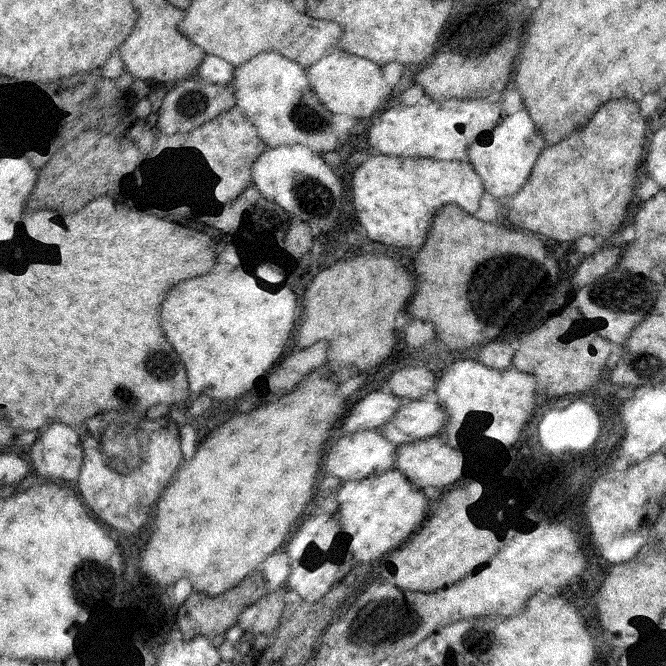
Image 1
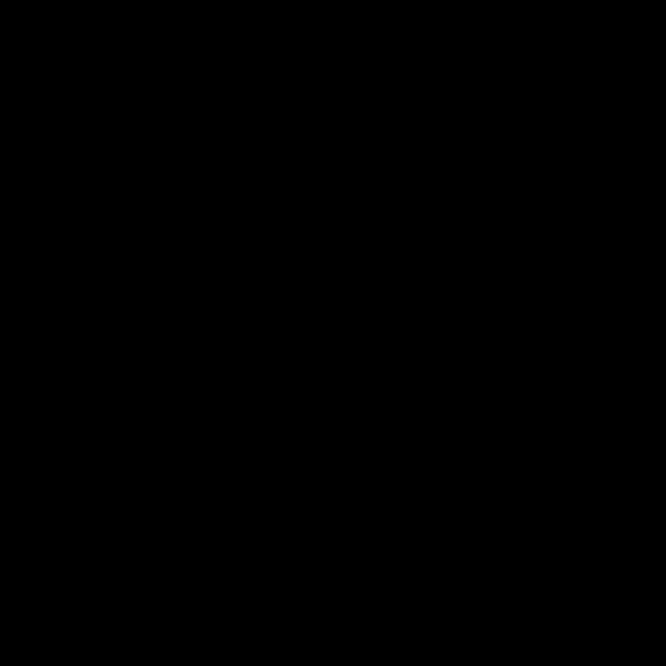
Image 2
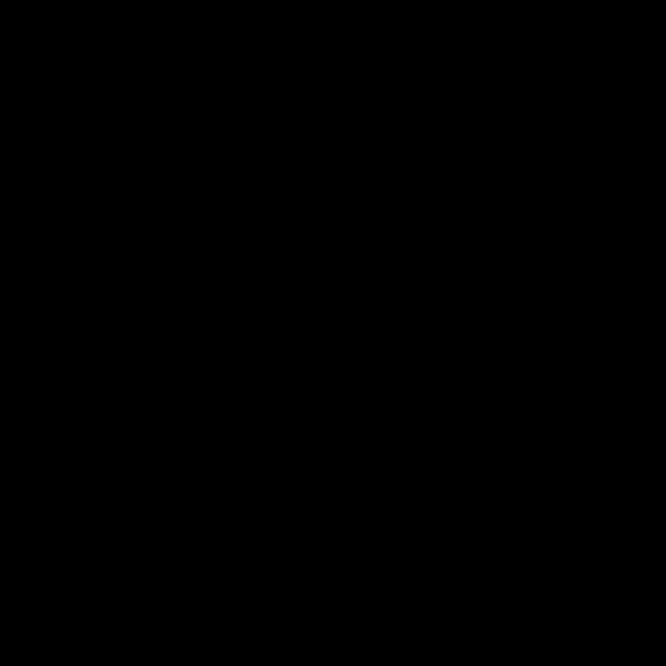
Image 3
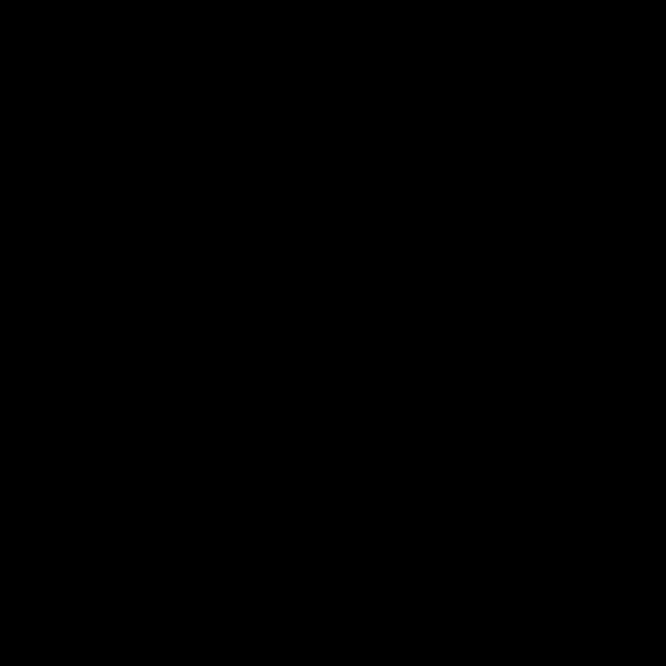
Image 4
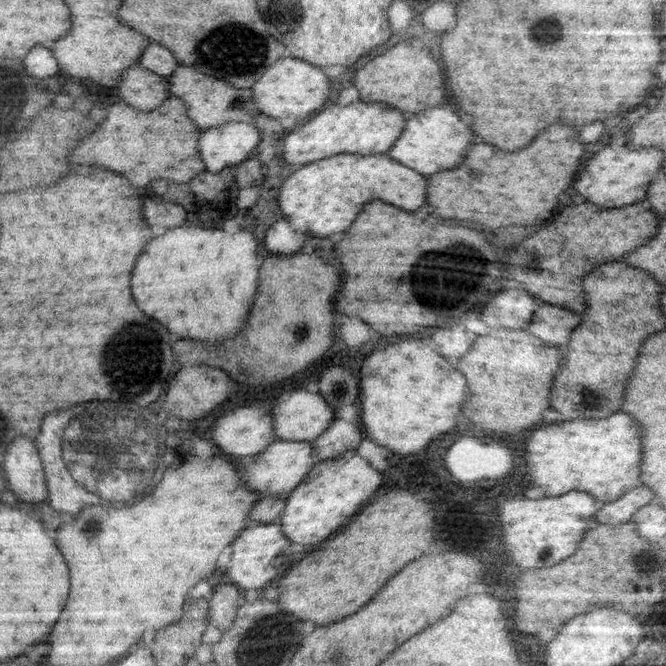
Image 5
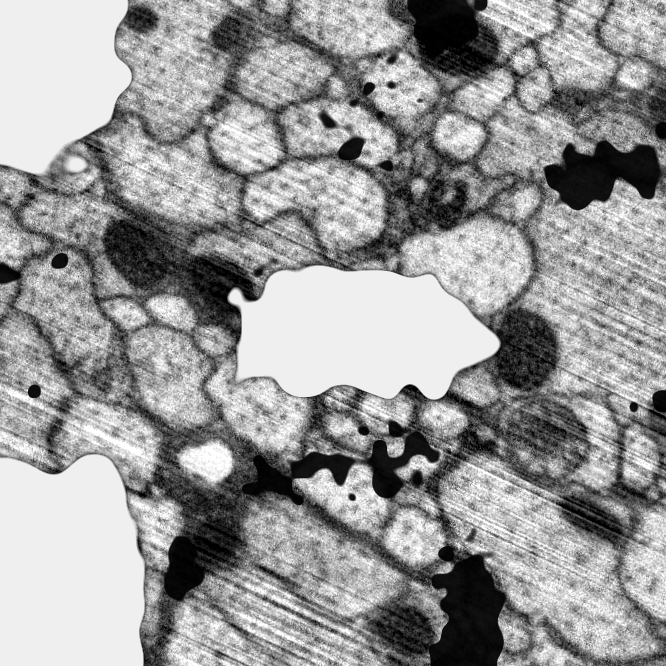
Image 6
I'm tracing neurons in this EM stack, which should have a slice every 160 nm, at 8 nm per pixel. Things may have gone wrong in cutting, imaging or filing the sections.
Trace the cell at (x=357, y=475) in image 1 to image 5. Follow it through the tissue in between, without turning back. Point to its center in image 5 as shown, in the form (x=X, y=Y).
(x=280, y=469)

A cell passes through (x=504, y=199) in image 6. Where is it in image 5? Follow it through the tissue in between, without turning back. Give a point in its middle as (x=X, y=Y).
(x=161, y=214)

